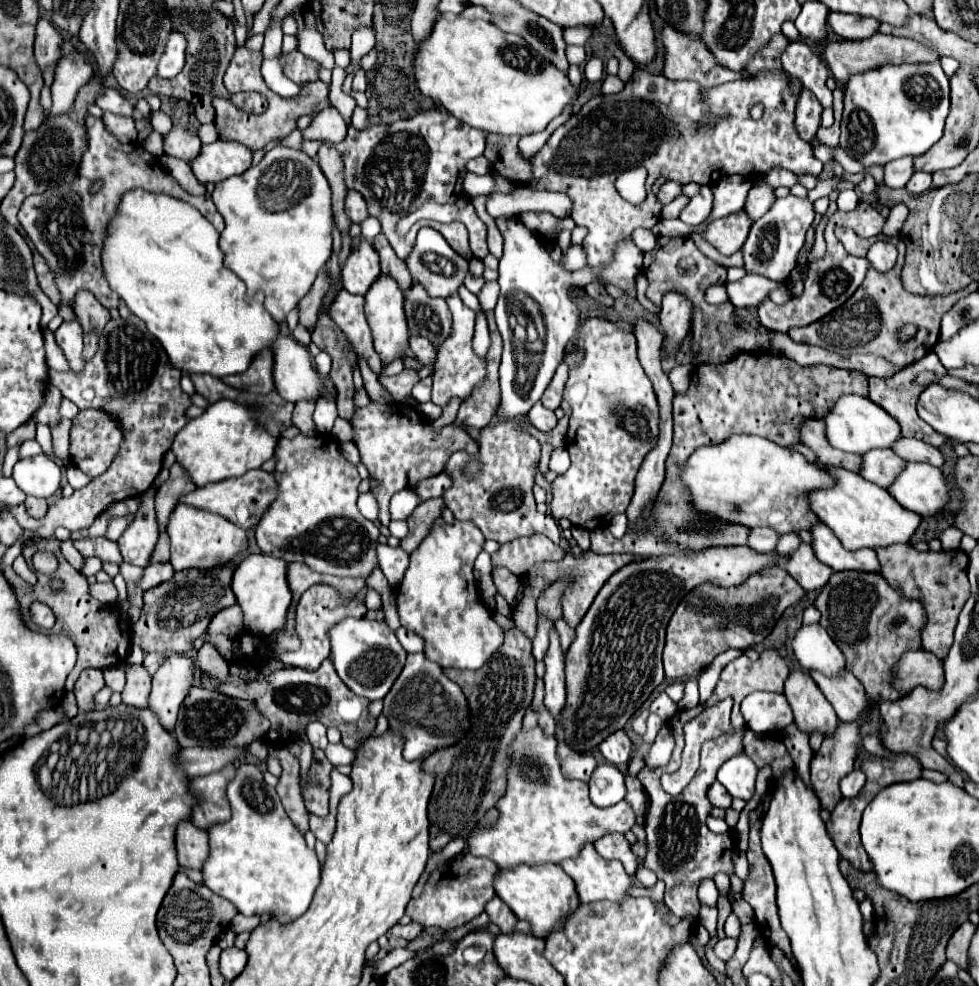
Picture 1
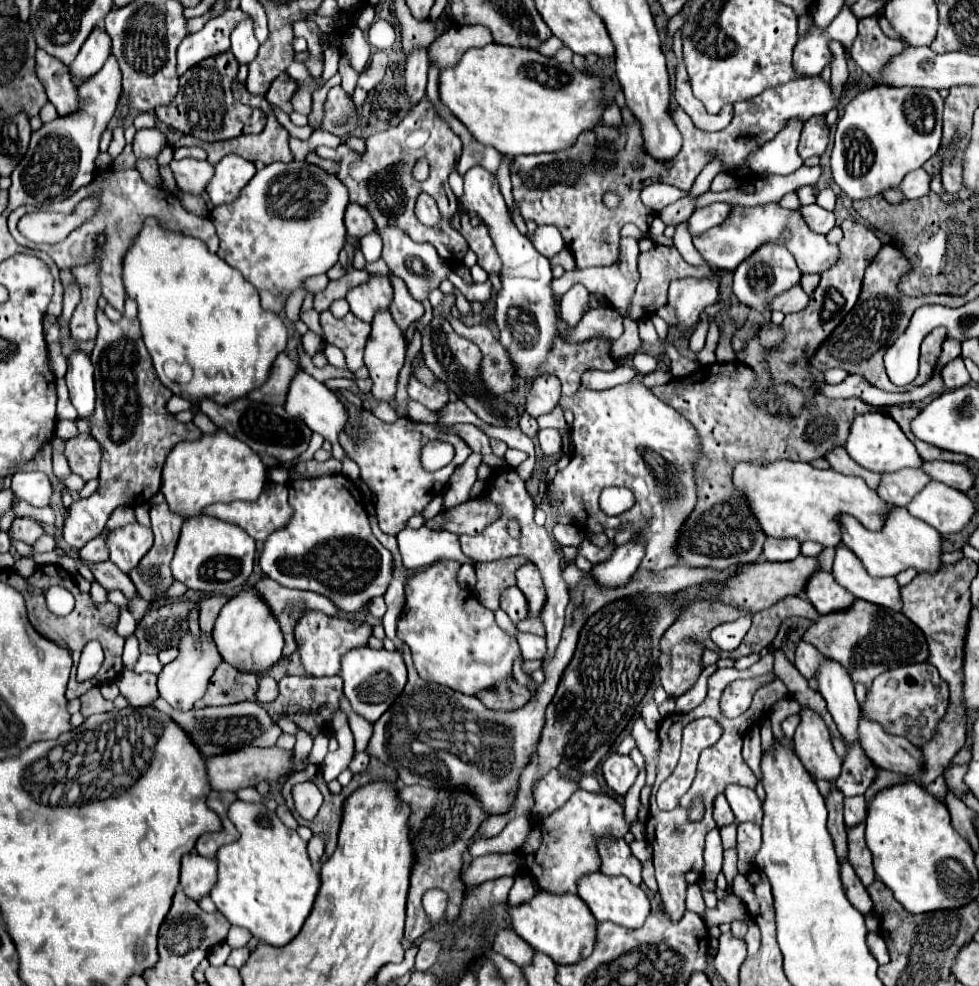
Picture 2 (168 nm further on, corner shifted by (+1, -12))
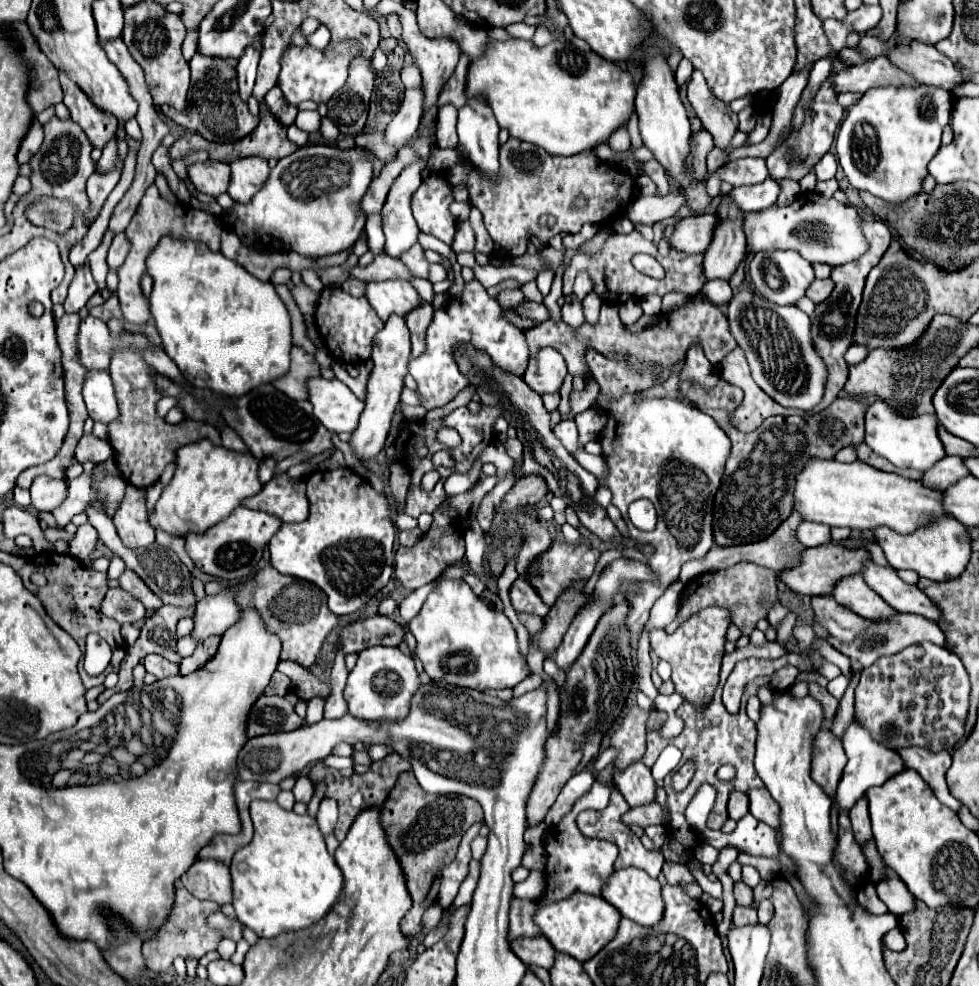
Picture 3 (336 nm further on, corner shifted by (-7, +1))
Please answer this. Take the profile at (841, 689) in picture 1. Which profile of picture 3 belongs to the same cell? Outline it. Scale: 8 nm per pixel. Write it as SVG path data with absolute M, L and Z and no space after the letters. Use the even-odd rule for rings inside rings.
M910 746L910 748L898 748L898 754L904 760L904 766L916 770L944 806L952 808L954 812L958 810L960 802L954 800L954 796L950 796L950 790L948 790L946 778L944 778L946 770L950 768L950 762L952 762L950 752L946 752L946 750L930 752L928 748Z

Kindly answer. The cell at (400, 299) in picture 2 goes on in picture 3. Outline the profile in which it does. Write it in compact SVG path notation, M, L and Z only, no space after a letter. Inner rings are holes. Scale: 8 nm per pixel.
M422 302L418 304L414 310L410 310L406 314L406 324L410 328L410 340L412 340L412 356L418 356L422 354L422 348L424 348L424 332L432 320L432 314L434 314L434 308L432 304L428 302Z

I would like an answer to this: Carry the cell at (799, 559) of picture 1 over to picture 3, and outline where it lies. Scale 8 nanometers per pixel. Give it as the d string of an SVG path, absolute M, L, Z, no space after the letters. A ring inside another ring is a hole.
M860 574L856 576L846 576L846 578L840 578L834 588L832 588L832 598L856 612L858 616L862 618L886 618L888 614L894 614L894 608L890 608L866 582Z

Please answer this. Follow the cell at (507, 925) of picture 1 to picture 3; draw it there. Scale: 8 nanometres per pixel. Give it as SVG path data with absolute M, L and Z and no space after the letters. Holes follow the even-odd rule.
M532 936L532 938L518 938L510 944L510 948L516 952L516 956L524 964L538 964L542 968L550 968L554 964L554 948L546 940L546 936Z

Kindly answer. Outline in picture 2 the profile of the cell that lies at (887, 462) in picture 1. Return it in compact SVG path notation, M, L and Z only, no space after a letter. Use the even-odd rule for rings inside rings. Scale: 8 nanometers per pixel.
M902 469L896 473L884 473L882 483L876 491L884 501L894 503L898 507L904 507L930 481L932 481L930 475L924 473L922 469Z

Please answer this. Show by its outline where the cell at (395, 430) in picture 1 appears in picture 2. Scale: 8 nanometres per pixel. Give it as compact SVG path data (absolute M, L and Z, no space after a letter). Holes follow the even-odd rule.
M370 411L362 413L356 433L350 435L342 431L340 445L344 447L346 455L358 463L360 477L372 487L378 499L376 503L378 523L380 523L380 529L388 535L398 535L406 527L406 521L412 515L420 515L422 509L438 493L444 491L444 485L448 483L454 469L460 467L472 453L472 449L464 443L464 439L460 439L454 433L440 433L434 423L412 423L408 417L400 417L396 423L384 423L376 419ZM432 439L450 441L456 449L456 455L448 467L428 473L420 467L420 449Z

